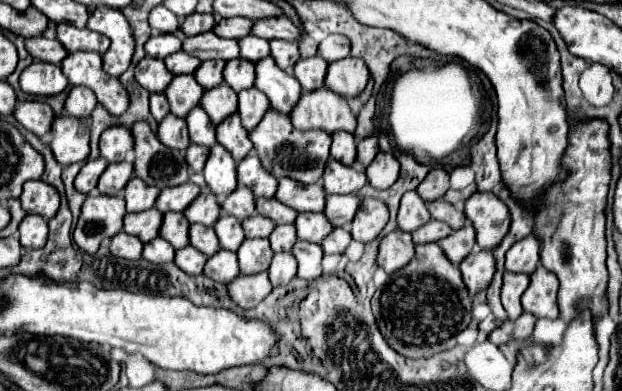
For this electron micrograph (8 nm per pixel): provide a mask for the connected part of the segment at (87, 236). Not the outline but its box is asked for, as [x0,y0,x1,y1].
[74,195,126,253]

